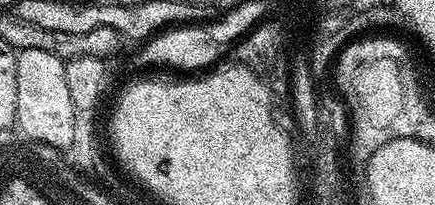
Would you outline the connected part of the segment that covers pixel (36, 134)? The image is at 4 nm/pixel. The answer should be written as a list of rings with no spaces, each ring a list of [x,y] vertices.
[[[26,48],[16,56],[16,75],[18,76],[18,112],[16,113],[17,131],[25,134],[29,143],[50,145],[64,152],[74,140],[74,124],[78,111],[66,85],[65,59],[50,56],[38,48]]]

